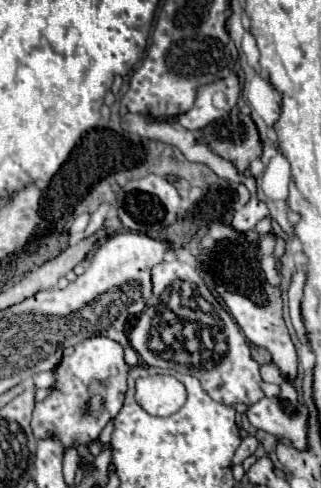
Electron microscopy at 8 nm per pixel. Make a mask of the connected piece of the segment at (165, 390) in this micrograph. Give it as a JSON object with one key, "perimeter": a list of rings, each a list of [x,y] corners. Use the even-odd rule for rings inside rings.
{"perimeter":[[[154,375],[136,382],[135,398],[149,414],[169,416],[185,404],[187,392],[175,376]]]}

